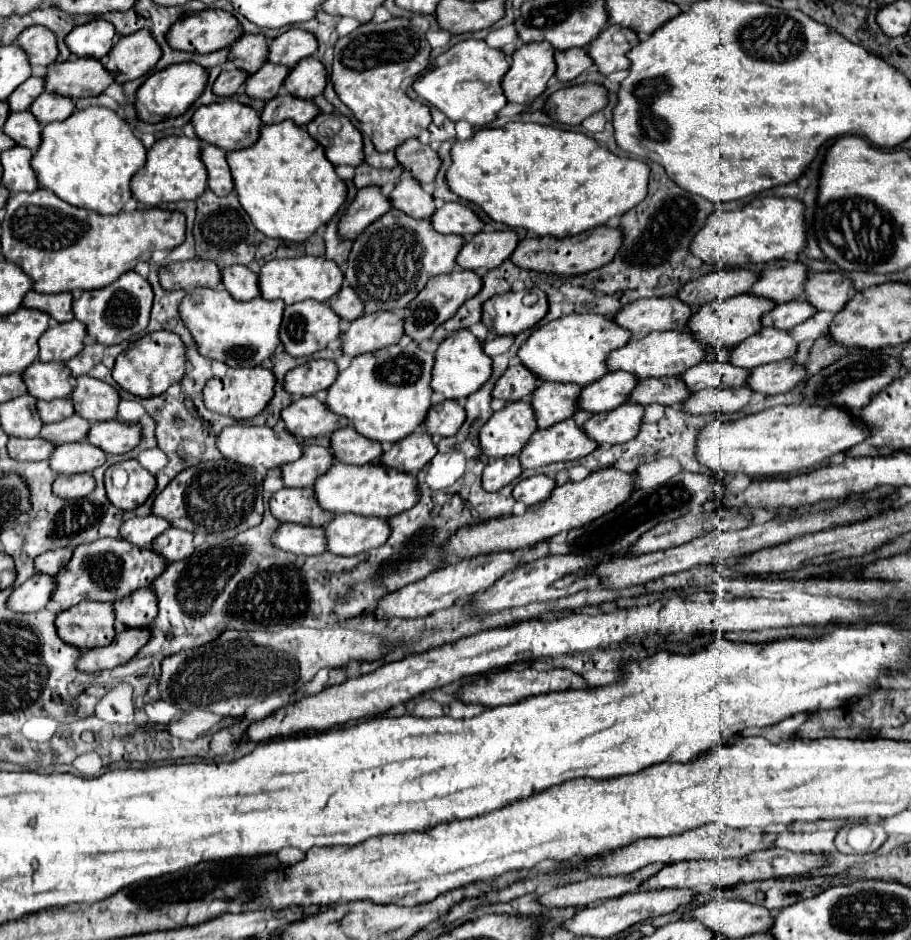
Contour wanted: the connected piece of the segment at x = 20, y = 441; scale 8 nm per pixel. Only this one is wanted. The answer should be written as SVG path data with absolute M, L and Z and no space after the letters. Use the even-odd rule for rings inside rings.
M10 438L8 444L8 454L10 458L18 460L18 462L40 462L40 460L48 460L50 452L54 450L54 446L48 440L42 438Z

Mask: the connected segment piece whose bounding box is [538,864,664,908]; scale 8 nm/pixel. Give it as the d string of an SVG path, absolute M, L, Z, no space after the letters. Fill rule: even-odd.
M650 864L646 868L640 868L632 874L622 876L606 876L606 878L588 878L574 884L556 886L550 892L542 894L538 902L548 908L568 908L568 906L590 906L604 902L608 898L618 898L626 892L636 892L640 888L640 882L654 876L664 864Z

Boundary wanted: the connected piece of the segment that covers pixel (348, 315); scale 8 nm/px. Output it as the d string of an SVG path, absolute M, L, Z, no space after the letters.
M344 284L344 286L340 288L340 292L334 294L334 296L328 300L328 306L330 306L342 320L348 320L348 322L352 322L352 320L356 320L358 316L364 314L364 304L358 300L358 296L354 294L354 290L352 290L348 284Z

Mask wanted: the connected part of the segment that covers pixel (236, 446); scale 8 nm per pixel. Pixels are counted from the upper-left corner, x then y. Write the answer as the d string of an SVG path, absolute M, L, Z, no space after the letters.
M228 426L216 438L216 448L228 460L248 468L280 468L282 464L294 462L302 456L302 444L284 428L268 428L268 426Z

